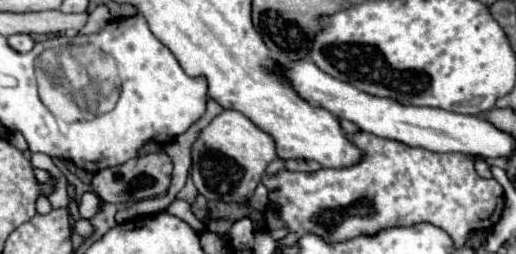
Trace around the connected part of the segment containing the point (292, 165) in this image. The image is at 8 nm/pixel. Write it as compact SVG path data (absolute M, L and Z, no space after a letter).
M288 160L286 162L286 170L292 170L292 172L314 172L314 170L318 170L318 168L322 168L318 162L314 162L314 160Z

